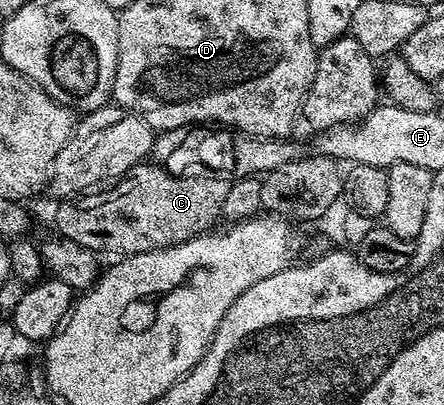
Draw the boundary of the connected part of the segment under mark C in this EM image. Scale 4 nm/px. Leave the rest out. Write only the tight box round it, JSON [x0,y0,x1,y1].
[54,163,231,255]

